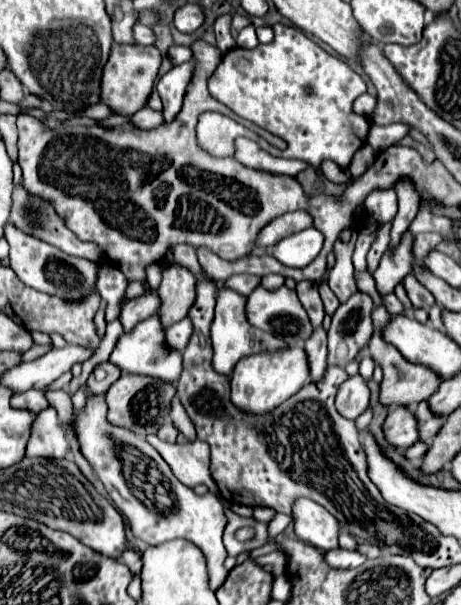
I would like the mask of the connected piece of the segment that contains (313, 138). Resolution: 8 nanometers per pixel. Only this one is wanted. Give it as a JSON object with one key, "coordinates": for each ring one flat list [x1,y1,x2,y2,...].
{"coordinates":[[274,25,272,29,272,43,258,45,256,49,234,47,224,55,216,75,210,79,210,93,236,115,284,139,288,147,280,151,234,119,214,111,206,111,198,117,198,145,212,157,234,157,234,139,248,137,276,157,304,159,312,165,330,159,342,169,348,167,354,153,364,145,370,129,370,121,352,111,354,99,366,93,366,83,344,61,328,55,302,31,286,25]]}

